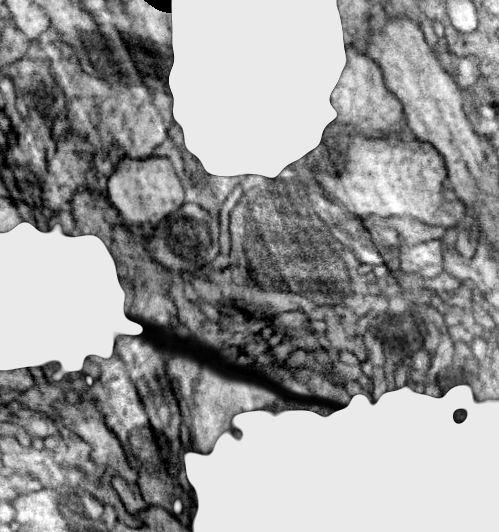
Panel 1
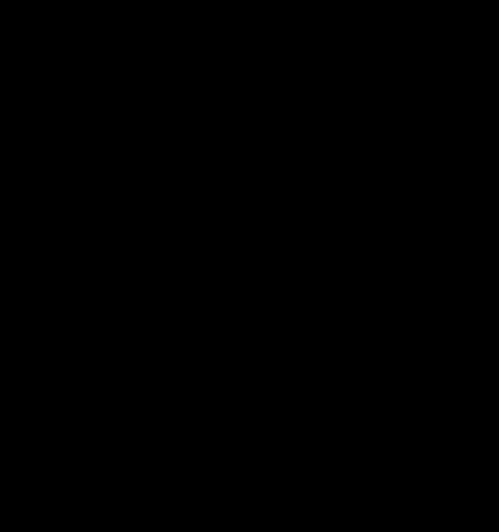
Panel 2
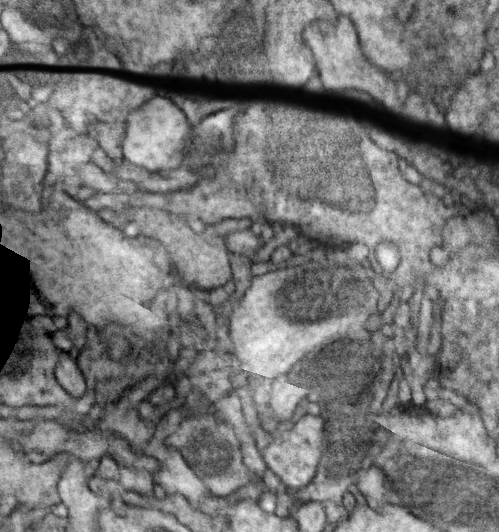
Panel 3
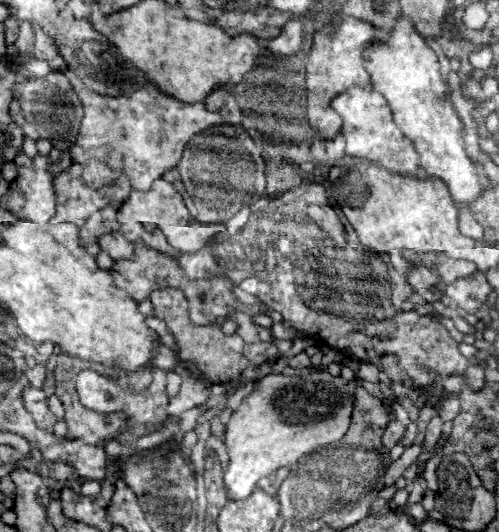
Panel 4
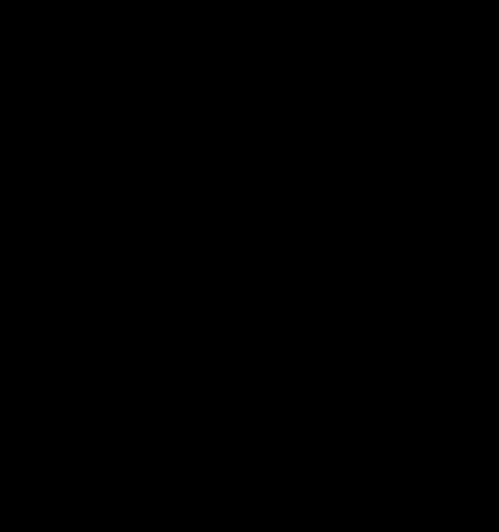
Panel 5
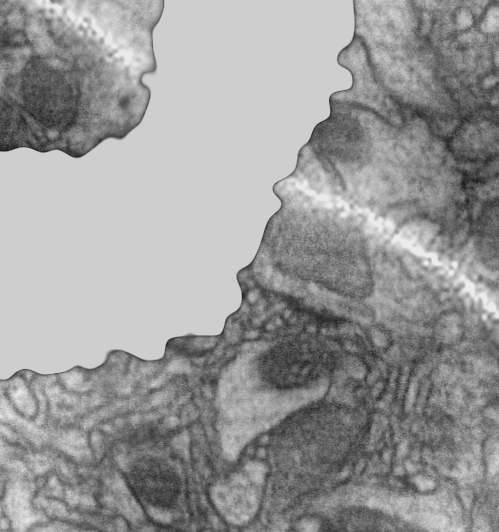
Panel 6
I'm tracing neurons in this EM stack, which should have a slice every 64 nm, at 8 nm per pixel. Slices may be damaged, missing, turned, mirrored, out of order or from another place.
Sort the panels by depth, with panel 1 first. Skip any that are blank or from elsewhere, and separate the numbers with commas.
1, 4, 6, 3

